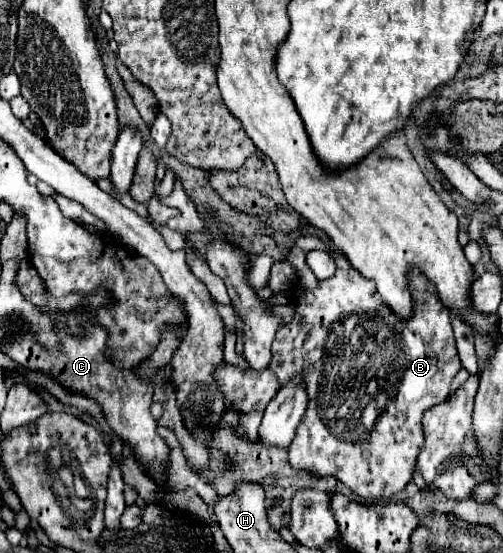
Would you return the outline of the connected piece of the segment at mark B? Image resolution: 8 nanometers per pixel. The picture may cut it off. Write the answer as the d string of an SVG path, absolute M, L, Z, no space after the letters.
M300 236L292 252L288 254L288 262L296 266L300 278L298 288L294 288L298 312L292 324L286 324L276 332L276 340L272 344L274 356L270 362L270 370L278 376L280 384L284 384L284 378L294 376L302 366L306 372L310 396L308 410L296 430L296 438L290 444L288 460L294 468L306 468L320 476L334 476L362 498L388 498L398 494L412 480L414 462L422 448L420 418L424 410L430 410L432 406L448 398L450 382L462 368L452 334L450 312L436 296L434 284L430 284L416 272L416 312L410 318L414 320L414 328L410 322L408 334L408 326L404 320L394 322L394 312L384 306L382 298L378 296L376 284L360 276L360 272L348 264L344 254L328 250L336 260L336 274L328 280L318 280L314 276L314 272L306 264L306 254L310 250L320 250L320 244L322 242L316 236Z

